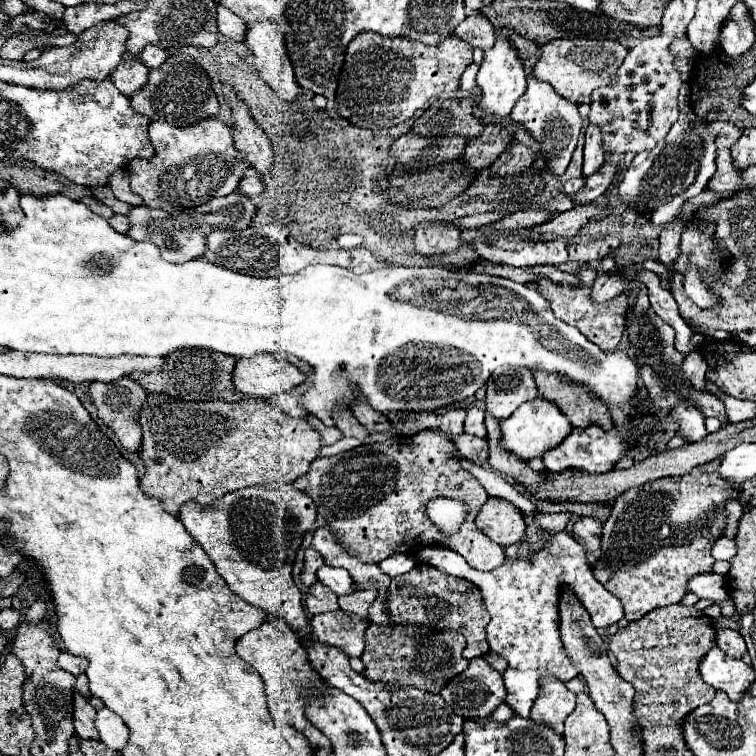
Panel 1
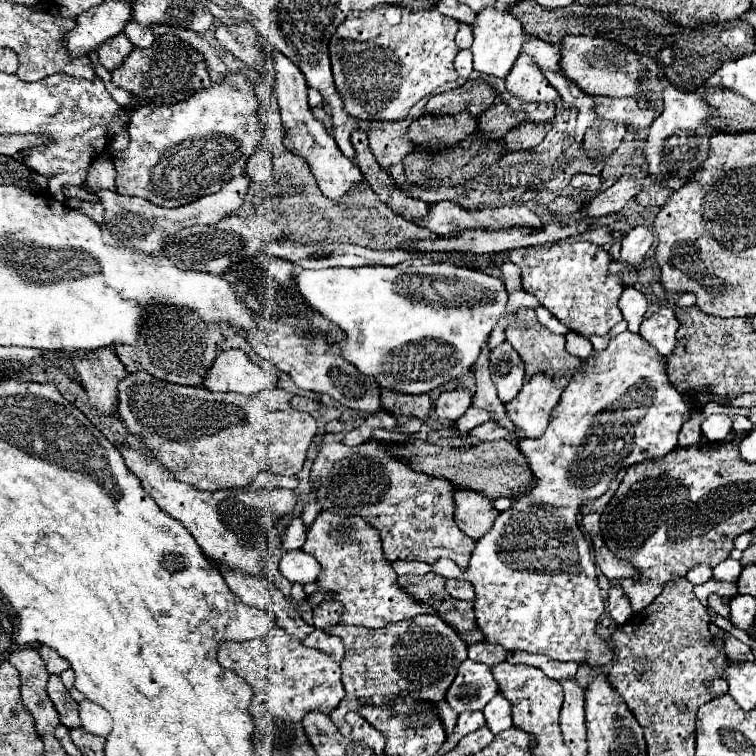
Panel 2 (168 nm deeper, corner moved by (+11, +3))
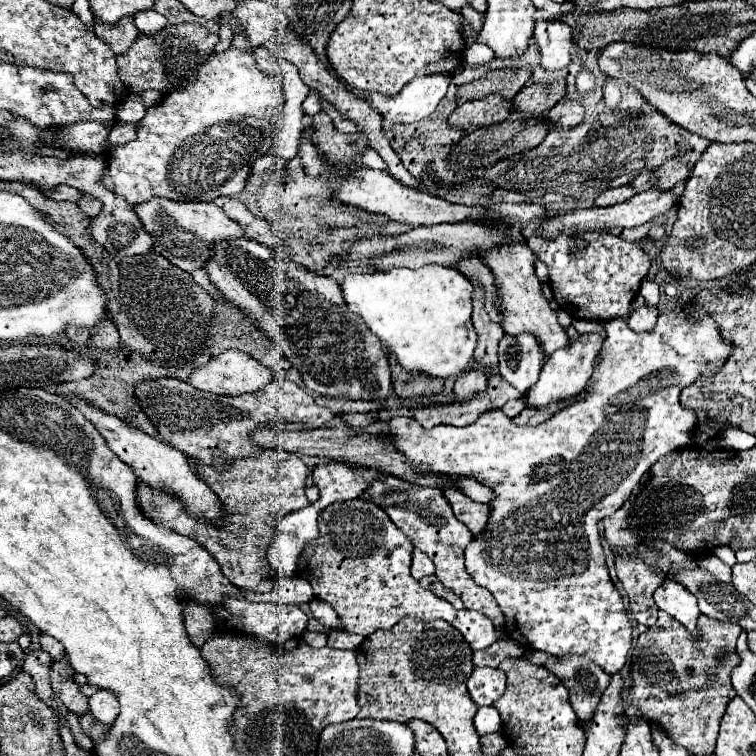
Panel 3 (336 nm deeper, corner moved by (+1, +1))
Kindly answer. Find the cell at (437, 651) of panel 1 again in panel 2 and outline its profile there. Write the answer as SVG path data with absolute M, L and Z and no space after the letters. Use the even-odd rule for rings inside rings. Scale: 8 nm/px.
M416 615L412 619L404 619L400 623L392 623L382 629L368 629L358 625L338 625L336 635L342 637L346 657L340 663L342 667L342 683L346 689L346 697L330 715L343 736L351 734L351 727L346 723L344 715L348 711L356 711L364 701L370 699L374 705L382 705L384 697L394 695L410 695L414 699L426 699L438 705L442 723L446 727L446 735L454 731L458 713L444 703L444 695L460 663L468 657L466 645L458 637L458 633L448 627L438 615Z

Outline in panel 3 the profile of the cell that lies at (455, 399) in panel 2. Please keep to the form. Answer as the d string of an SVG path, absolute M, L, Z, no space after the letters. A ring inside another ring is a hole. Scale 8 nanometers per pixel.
M470 369L470 371L464 371L458 375L456 383L454 383L454 393L456 393L456 399L462 401L466 397L472 397L476 393L482 393L486 391L486 373L482 369Z

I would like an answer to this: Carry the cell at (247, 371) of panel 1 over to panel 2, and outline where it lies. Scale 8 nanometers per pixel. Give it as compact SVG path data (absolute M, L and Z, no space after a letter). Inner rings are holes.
M242 349L220 351L204 379L204 387L210 391L234 391L242 395L258 393L276 383L278 377L262 371Z

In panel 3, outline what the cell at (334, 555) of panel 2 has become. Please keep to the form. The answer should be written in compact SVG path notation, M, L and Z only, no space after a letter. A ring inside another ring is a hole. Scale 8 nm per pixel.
M366 499L338 501L320 513L318 527L318 539L304 545L302 557L306 561L298 561L300 569L296 569L296 575L310 581L316 599L334 607L348 633L368 637L378 629L394 627L402 617L422 617L448 621L464 635L472 651L486 649L498 639L492 621L486 615L454 609L410 575L414 545L390 521L380 505Z

